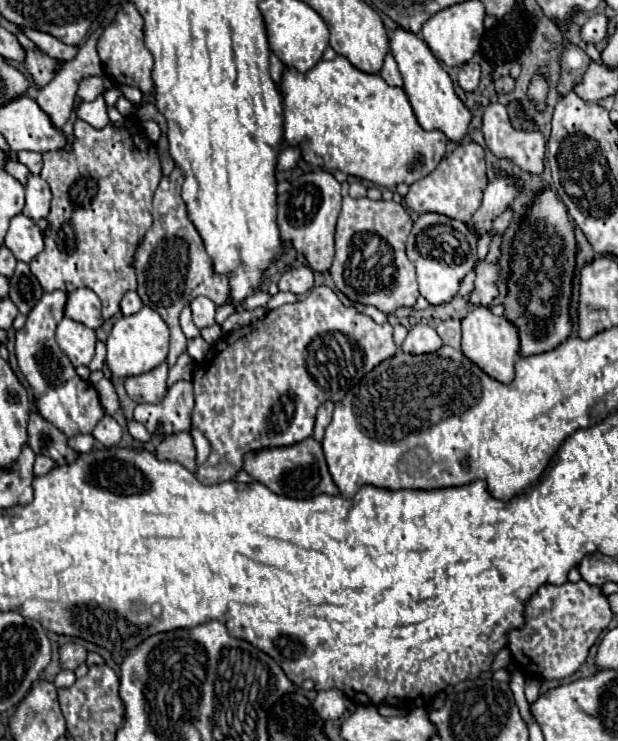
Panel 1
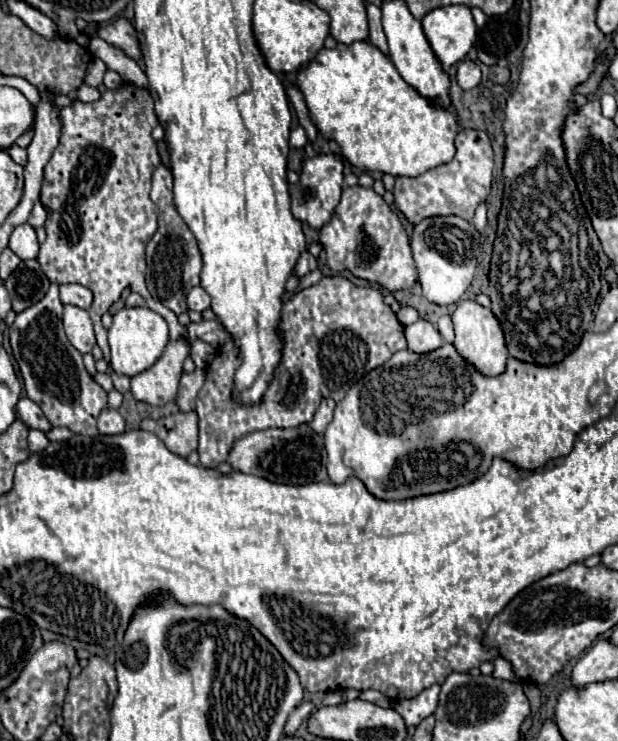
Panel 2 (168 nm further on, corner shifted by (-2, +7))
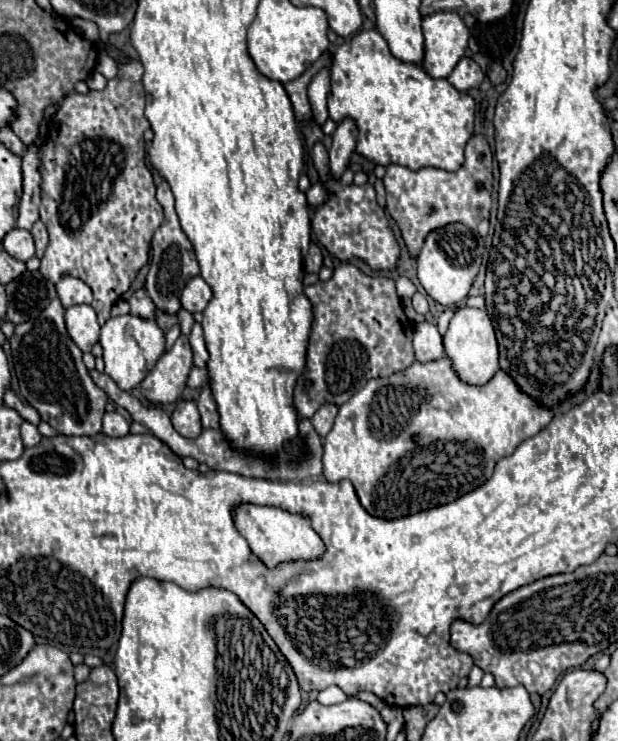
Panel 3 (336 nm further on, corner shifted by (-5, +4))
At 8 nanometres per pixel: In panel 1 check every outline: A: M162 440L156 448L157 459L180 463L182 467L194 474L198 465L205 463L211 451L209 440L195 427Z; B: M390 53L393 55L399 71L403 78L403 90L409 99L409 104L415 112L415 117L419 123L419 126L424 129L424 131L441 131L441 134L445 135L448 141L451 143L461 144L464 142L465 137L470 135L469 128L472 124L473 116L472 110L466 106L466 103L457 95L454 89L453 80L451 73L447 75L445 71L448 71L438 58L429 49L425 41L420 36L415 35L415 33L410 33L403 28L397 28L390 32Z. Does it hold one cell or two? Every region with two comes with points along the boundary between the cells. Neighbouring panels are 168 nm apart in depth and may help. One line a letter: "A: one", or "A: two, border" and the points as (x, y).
A: two, border (189, 431), (188, 433), (195, 449), (195, 461), (198, 464)
B: one

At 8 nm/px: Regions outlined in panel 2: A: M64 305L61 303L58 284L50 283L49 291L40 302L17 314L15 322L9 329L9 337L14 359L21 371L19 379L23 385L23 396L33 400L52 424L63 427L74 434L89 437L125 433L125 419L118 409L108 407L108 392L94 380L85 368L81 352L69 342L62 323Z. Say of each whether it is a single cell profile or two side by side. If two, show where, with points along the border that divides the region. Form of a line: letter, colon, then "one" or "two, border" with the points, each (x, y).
A: two, border (107, 407), (97, 417), (96, 427), (99, 434)

